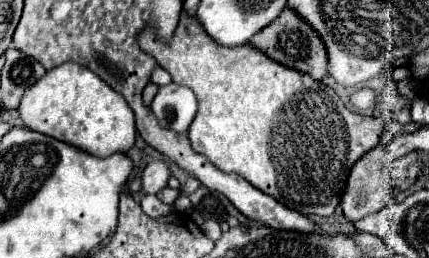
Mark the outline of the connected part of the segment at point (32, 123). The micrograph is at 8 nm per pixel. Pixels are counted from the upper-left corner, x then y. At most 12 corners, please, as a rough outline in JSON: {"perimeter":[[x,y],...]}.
{"perimeter":[[62,63],[26,91],[28,129],[94,157],[134,145],[134,113]]}

